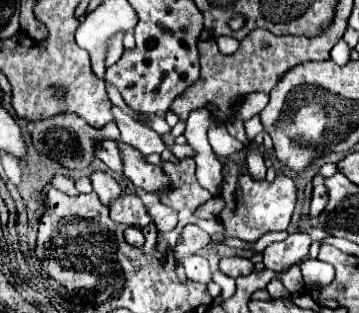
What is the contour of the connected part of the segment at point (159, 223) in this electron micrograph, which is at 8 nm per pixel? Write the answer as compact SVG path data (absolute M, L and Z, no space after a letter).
M160 200L157 203L146 206L146 208L158 231L167 232L171 231L172 228L176 228L176 224L178 224L178 214L176 214L172 208L166 208Z

